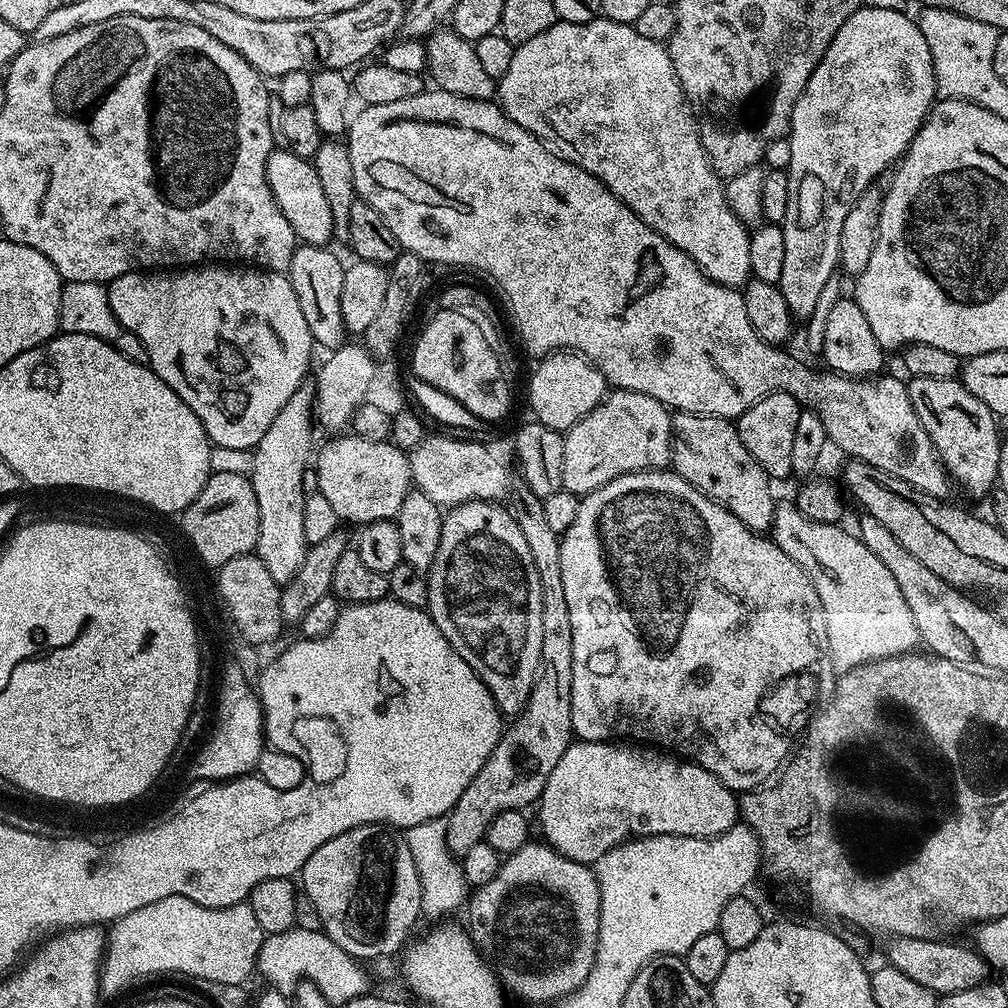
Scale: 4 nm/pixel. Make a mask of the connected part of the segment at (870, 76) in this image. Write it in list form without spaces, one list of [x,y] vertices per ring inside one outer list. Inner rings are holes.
[[[861,6],[854,14],[850,14],[850,18],[846,18],[846,22],[842,22],[838,34],[824,51],[824,56],[818,62],[814,74],[810,74],[810,78],[806,82],[806,86],[792,111],[790,131],[786,136],[786,140],[788,139],[789,160],[789,164],[786,165],[786,171],[788,180],[792,184],[792,189],[790,190],[790,202],[786,210],[786,218],[782,225],[784,237],[786,238],[786,259],[782,265],[782,278],[778,287],[786,298],[793,317],[807,318],[810,314],[814,314],[814,306],[818,303],[818,297],[822,295],[822,289],[825,288],[826,282],[830,282],[830,278],[840,268],[839,240],[842,238],[842,226],[846,219],[846,214],[855,206],[855,200],[868,187],[874,184],[876,178],[887,173],[903,157],[911,146],[912,140],[918,134],[918,130],[924,124],[924,120],[931,112],[932,105],[938,99],[935,86],[934,62],[932,61],[930,49],[926,44],[926,39],[922,36],[922,30],[919,29],[917,21],[912,16],[908,17],[907,14],[908,12],[904,10],[874,9],[865,6]]]

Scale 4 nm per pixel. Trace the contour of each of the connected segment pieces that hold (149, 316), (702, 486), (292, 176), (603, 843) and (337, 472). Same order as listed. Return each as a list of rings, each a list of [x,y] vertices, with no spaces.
[[[184,266],[179,270],[164,270],[159,274],[149,274],[144,270],[127,272],[114,278],[107,285],[110,298],[110,310],[118,318],[121,329],[126,332],[138,334],[142,338],[142,346],[146,346],[148,367],[154,369],[158,378],[194,410],[194,414],[208,431],[208,439],[217,448],[233,448],[234,450],[252,450],[256,443],[266,434],[270,422],[278,418],[278,410],[286,406],[286,398],[298,390],[298,386],[305,383],[308,372],[308,363],[312,360],[314,341],[310,334],[310,326],[306,326],[306,318],[302,318],[302,306],[298,306],[298,294],[294,294],[291,279],[283,272],[270,272],[267,270],[245,270],[240,266]]]
[[[676,412],[672,418],[672,462],[671,471],[676,472],[686,482],[694,485],[699,492],[706,494],[714,502],[718,502],[738,522],[746,525],[751,532],[767,533],[772,526],[774,510],[777,501],[772,500],[772,488],[770,477],[754,462],[754,457],[750,455],[750,450],[742,446],[742,438],[738,438],[738,430],[735,423],[730,420],[723,420],[720,416],[696,416],[692,412]]]
[[[273,150],[266,162],[266,178],[274,194],[274,202],[286,214],[286,222],[294,230],[297,241],[321,246],[333,239],[336,231],[334,214],[330,214],[330,205],[326,202],[326,193],[322,191],[322,182],[318,182],[316,165],[311,159],[294,154],[291,150]]]
[[[577,739],[562,754],[558,766],[550,773],[546,782],[546,790],[542,790],[538,801],[540,808],[540,828],[544,831],[543,839],[555,848],[558,854],[570,858],[579,864],[589,866],[595,865],[602,854],[606,854],[614,846],[624,843],[625,840],[639,838],[641,836],[717,836],[726,830],[730,830],[738,822],[738,796],[732,789],[727,788],[710,770],[706,770],[701,764],[693,764],[692,761],[683,759],[675,754],[669,754],[656,746],[621,746],[616,742],[605,742],[602,740],[581,740]]]
[[[340,434],[314,456],[318,474],[318,492],[327,498],[334,514],[342,522],[348,520],[363,526],[379,520],[395,520],[402,502],[413,491],[409,453],[388,440],[367,440],[355,434]]]

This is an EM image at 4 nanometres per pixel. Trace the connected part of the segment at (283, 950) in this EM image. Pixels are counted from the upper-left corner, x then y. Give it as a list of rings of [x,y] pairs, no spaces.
[[[293,927],[285,932],[274,932],[265,935],[260,953],[256,956],[256,972],[264,975],[265,980],[275,991],[282,993],[283,996],[291,997],[293,992],[302,980],[310,980],[314,986],[328,999],[332,1006],[342,1006],[359,996],[369,995],[368,980],[370,981],[370,972],[361,961],[355,956],[349,956],[327,936],[324,931],[315,932],[314,930],[304,930]]]

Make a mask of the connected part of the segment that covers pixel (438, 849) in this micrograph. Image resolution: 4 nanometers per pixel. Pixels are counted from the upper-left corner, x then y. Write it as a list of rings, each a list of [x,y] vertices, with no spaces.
[[[441,818],[422,822],[403,833],[406,846],[410,846],[410,854],[414,858],[414,867],[418,869],[420,911],[425,917],[429,916],[432,922],[447,917],[444,915],[454,911],[455,908],[463,909],[470,899],[470,886],[462,874],[460,860],[448,849],[447,829],[447,819]]]

